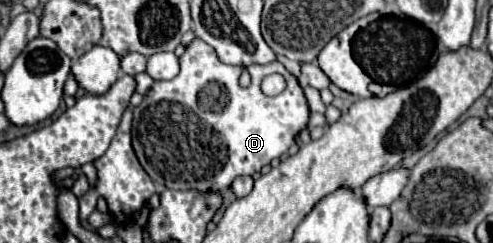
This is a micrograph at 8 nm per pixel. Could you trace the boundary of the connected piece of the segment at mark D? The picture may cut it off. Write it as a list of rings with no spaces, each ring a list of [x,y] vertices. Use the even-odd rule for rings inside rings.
[[[194,39],[180,57],[180,73],[172,81],[154,81],[142,103],[134,109],[132,147],[144,171],[154,179],[156,185],[166,189],[194,189],[200,193],[224,191],[236,177],[254,175],[264,165],[270,165],[272,159],[288,153],[296,141],[296,135],[308,125],[310,109],[304,91],[300,89],[296,77],[286,71],[280,61],[250,65],[246,71],[252,75],[252,85],[240,87],[238,79],[242,67],[222,63],[208,43]],[[270,73],[280,73],[286,77],[286,89],[276,97],[268,97],[260,89],[262,79]]]

